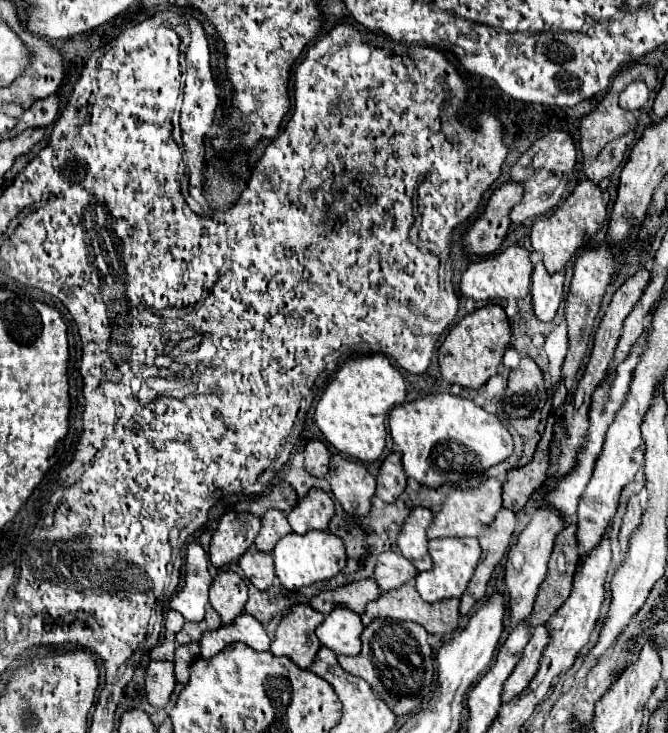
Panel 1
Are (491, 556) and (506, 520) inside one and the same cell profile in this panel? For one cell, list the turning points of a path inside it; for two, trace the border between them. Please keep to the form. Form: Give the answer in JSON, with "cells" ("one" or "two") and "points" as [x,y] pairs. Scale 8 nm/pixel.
{"cells":"one","points":[[497,538]]}

